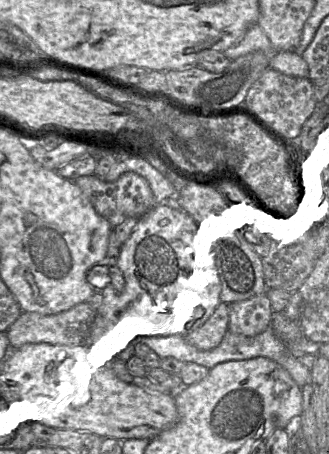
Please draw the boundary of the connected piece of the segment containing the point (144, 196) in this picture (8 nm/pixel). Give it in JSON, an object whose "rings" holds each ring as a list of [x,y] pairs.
{"rings":[[[126,173],[115,183],[100,181],[96,176],[80,177],[73,182],[79,186],[95,212],[113,226],[126,220],[139,220],[155,208],[155,199],[146,180],[135,173]]]}

